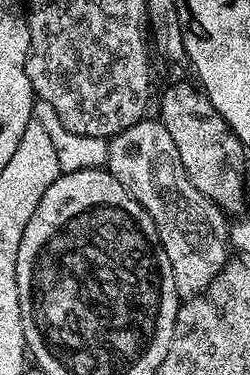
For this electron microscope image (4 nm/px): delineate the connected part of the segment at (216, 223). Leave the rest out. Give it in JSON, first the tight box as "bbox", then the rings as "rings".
{"bbox":[106,117,228,300],"rings":[[[147,117],[109,140],[106,167],[152,217],[160,245],[168,253],[179,300],[201,295],[228,261],[227,216],[188,177],[172,133],[157,118]]]}

